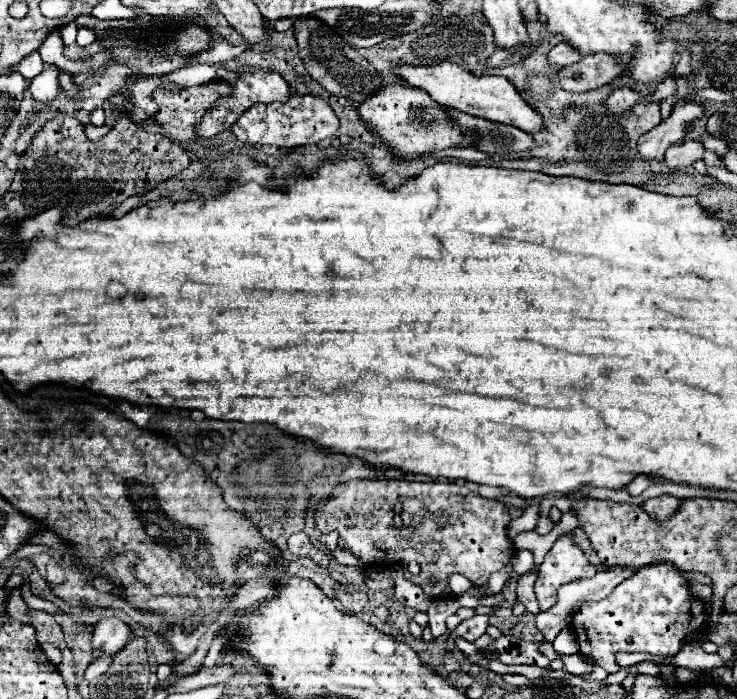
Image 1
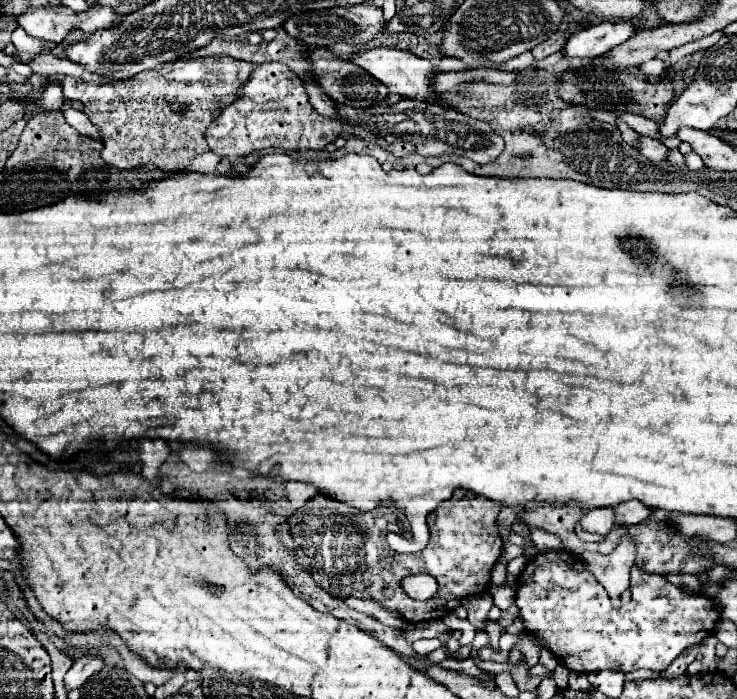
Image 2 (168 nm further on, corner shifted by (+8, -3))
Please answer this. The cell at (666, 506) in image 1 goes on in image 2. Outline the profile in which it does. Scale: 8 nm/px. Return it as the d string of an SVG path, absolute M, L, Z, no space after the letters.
M628 501L628 503L620 503L614 507L614 525L616 527L630 527L630 525L638 525L642 521L648 519L648 515L652 513L652 509L644 507L640 501Z

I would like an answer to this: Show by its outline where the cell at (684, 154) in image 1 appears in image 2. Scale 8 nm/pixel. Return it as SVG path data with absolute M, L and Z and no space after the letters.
M640 137L640 141L638 141L638 151L640 151L646 159L650 159L650 161L654 161L654 163L660 163L660 161L666 159L668 147L664 147L658 139Z

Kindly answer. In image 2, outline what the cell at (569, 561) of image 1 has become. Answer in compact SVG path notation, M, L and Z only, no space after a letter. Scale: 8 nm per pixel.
M538 553L528 561L518 577L516 607L524 621L524 629L550 649L562 665L576 673L592 673L602 669L618 669L620 673L630 673L634 669L664 671L686 647L702 643L716 627L720 611L712 599L702 593L688 593L666 581L664 575L646 573L638 565L630 569L630 589L632 599L622 607L612 607L606 589L584 571L580 559L566 553Z

